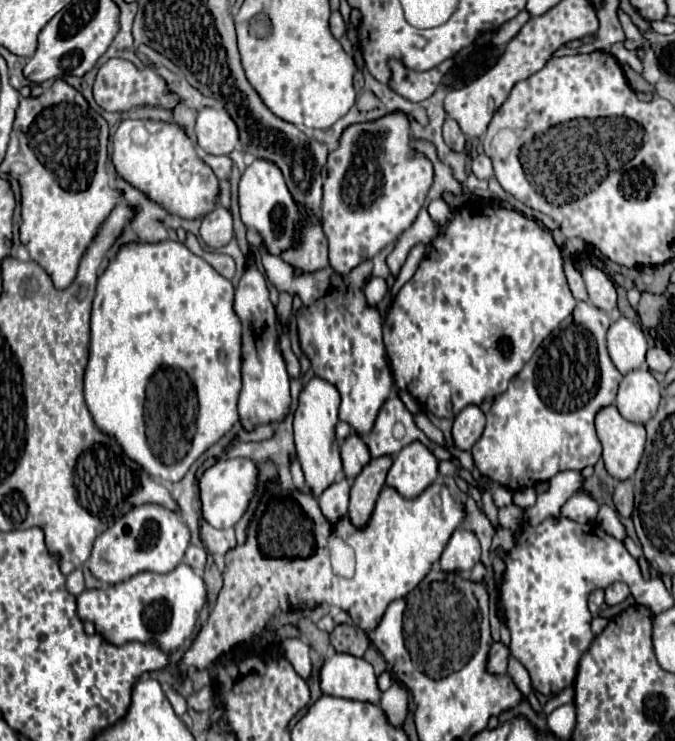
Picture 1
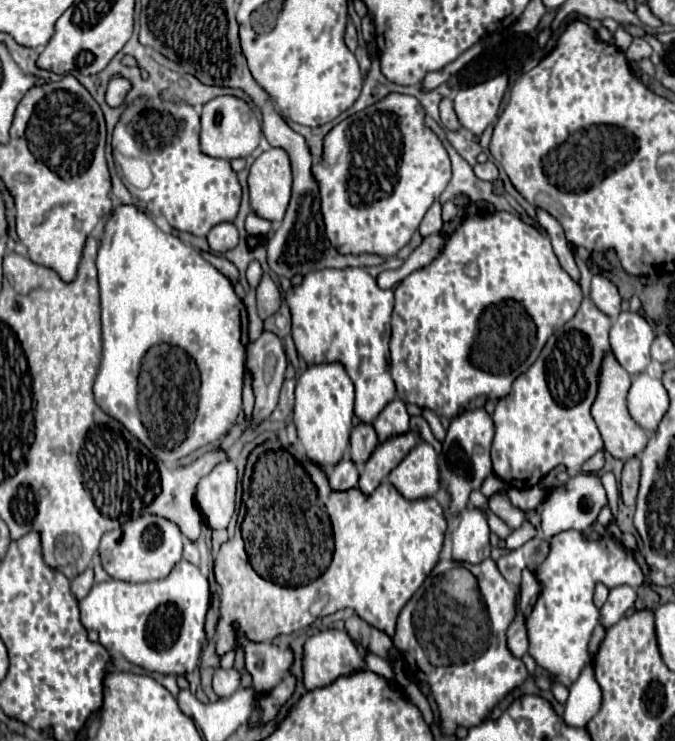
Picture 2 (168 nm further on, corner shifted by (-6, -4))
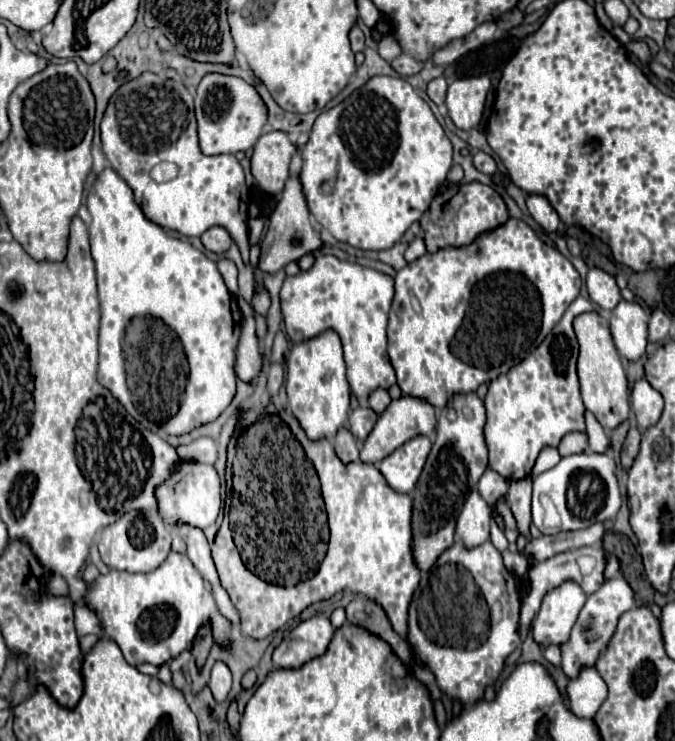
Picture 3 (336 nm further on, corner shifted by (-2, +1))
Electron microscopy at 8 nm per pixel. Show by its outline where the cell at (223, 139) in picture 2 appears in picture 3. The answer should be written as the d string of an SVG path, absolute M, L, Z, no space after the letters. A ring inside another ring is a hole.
M210 73L206 75L196 93L196 119L198 119L198 139L204 155L222 155L248 151L260 137L266 123L266 105L252 85L240 77L226 77Z

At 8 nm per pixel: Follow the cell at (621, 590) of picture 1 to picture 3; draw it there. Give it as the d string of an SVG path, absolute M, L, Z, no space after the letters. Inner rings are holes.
M624 577L608 579L596 593L592 593L586 599L586 603L580 611L580 617L572 629L570 641L560 647L562 649L562 671L566 673L566 677L574 679L574 677L578 677L580 667L596 663L598 655L606 649L606 645L618 625L618 617L632 607L634 607L634 591L628 585L628 581L624 581Z

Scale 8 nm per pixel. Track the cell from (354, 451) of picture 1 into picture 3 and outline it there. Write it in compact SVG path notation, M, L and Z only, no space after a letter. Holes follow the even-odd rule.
M358 407L358 409L354 409L354 411L350 413L348 427L350 427L352 435L354 435L358 441L364 441L364 439L370 435L376 419L378 419L378 417L376 417L376 413L374 413L370 407Z

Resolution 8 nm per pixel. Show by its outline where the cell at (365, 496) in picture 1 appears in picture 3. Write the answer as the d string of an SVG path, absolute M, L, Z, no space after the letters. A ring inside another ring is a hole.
M400 397L400 399L392 401L388 405L388 409L378 417L378 423L374 425L368 439L364 441L364 447L360 451L360 461L376 465L384 457L388 457L392 451L396 451L400 445L410 441L412 437L428 435L434 429L434 425L436 425L436 415L434 415L432 405L428 405L422 399L414 399L414 397Z

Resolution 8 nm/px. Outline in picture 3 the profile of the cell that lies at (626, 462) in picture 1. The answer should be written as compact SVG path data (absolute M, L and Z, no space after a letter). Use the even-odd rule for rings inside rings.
M592 311L584 313L574 319L574 331L580 343L580 357L578 357L578 377L580 377L580 389L584 407L594 413L598 423L604 429L616 429L628 419L630 411L630 387L624 373L624 367L620 363L620 355L614 347L608 321Z

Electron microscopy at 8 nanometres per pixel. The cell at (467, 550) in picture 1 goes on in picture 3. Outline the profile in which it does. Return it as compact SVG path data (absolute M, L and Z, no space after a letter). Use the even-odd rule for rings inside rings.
M478 491L470 493L460 511L456 535L462 539L466 549L476 549L490 539L490 507Z

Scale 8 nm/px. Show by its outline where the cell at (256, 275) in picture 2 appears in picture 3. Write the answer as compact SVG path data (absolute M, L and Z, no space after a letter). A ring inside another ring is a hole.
M262 217L250 221L250 227L248 227L248 241L250 241L250 247L258 243L258 239L260 239L260 231L262 231L262 225L264 225L264 219L262 219Z

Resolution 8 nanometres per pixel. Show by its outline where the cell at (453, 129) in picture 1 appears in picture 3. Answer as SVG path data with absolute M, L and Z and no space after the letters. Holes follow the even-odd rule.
M438 77L438 79L432 79L430 83L428 83L428 97L436 103L436 105L442 105L444 103L444 99L446 99L446 89L448 89L448 85L446 85L446 79L444 77Z

